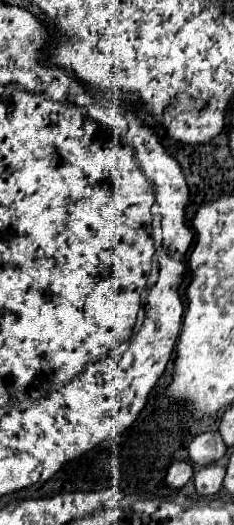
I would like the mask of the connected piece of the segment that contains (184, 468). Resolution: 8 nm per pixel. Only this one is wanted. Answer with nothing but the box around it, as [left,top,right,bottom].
[165,461,193,489]

